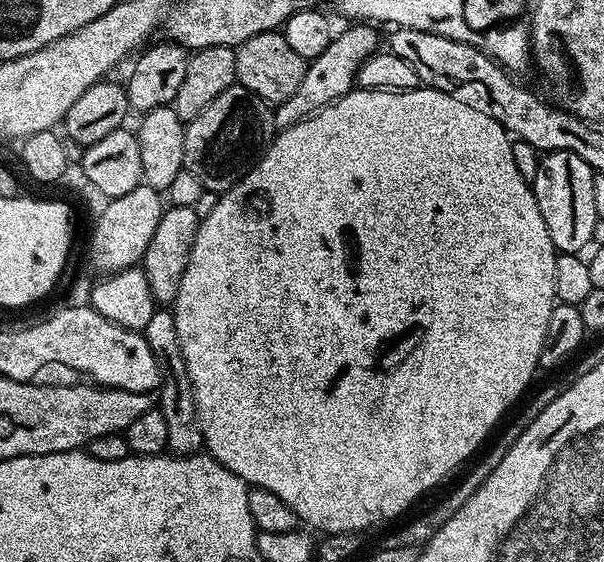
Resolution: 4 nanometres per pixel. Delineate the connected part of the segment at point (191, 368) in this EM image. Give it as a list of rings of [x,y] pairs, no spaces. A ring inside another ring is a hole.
[[[426,86],[408,88],[405,92],[382,88],[352,90],[340,100],[335,100],[320,112],[316,112],[314,116],[308,116],[306,120],[284,128],[276,135],[262,158],[231,189],[220,195],[217,206],[213,206],[213,211],[208,216],[200,219],[197,238],[189,254],[189,266],[185,266],[185,278],[181,278],[181,290],[177,290],[173,305],[177,338],[193,390],[206,455],[221,462],[225,470],[233,470],[233,474],[237,474],[237,478],[241,478],[251,488],[264,488],[277,494],[277,498],[281,498],[281,502],[285,502],[285,506],[289,506],[289,510],[293,510],[293,514],[297,514],[297,518],[308,529],[316,533],[319,531],[320,534],[330,534],[362,533],[365,528],[371,528],[382,520],[391,520],[394,516],[401,515],[418,496],[425,495],[434,484],[441,483],[458,464],[465,463],[467,459],[470,461],[484,447],[483,439],[496,431],[495,423],[508,415],[506,412],[510,410],[511,403],[530,386],[531,379],[535,372],[537,373],[541,350],[545,346],[545,330],[549,330],[549,314],[557,303],[553,282],[557,249],[549,238],[545,218],[541,218],[534,187],[525,178],[521,178],[521,170],[517,170],[517,162],[513,162],[512,143],[512,137],[496,120],[489,118],[489,114],[473,110],[473,106],[465,106],[465,102],[457,102],[457,98],[449,98],[449,94]]]

